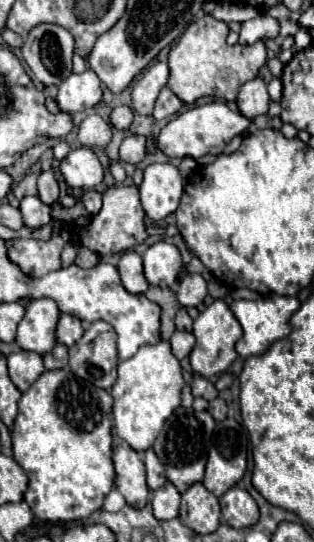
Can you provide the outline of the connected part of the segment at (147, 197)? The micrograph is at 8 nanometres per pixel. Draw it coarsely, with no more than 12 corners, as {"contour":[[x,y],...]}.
{"contour":[[172,163],[144,169],[140,199],[160,221],[176,211],[184,177]]}

